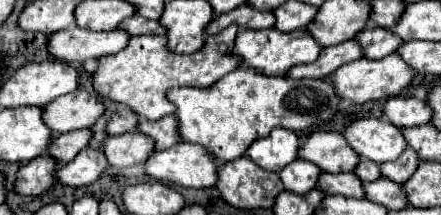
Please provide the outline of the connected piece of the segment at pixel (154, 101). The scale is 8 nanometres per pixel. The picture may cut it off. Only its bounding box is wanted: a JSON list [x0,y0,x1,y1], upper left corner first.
[93,25,241,121]

